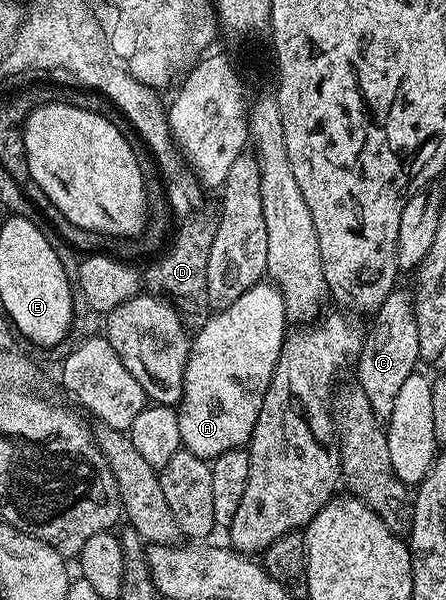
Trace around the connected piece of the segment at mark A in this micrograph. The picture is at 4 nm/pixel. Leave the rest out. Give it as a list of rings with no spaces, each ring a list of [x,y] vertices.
[[[270,280],[259,281],[253,288],[249,288],[249,292],[245,292],[245,296],[240,296],[233,304],[229,304],[229,308],[216,310],[208,317],[206,324],[197,331],[191,343],[191,351],[187,357],[187,367],[185,368],[185,380],[183,381],[183,399],[177,404],[183,446],[186,449],[192,450],[198,458],[213,460],[225,452],[238,450],[250,443],[251,433],[257,424],[257,416],[261,416],[261,400],[265,400],[265,392],[269,388],[269,380],[273,380],[273,372],[279,363],[279,353],[283,347],[283,339],[288,330],[289,319],[285,312],[285,300],[281,296],[279,287]]]

